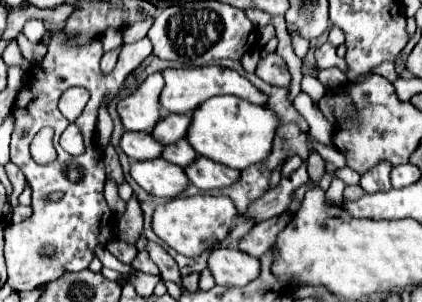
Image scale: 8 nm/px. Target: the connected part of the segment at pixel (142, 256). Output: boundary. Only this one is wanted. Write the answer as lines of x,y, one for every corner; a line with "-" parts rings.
147,251
137,253
137,257
133,259
133,267
137,267
137,269
139,269
139,271
143,271
143,273
159,273
157,265
155,265
155,263
151,263
151,257
149,257
149,253
147,253

